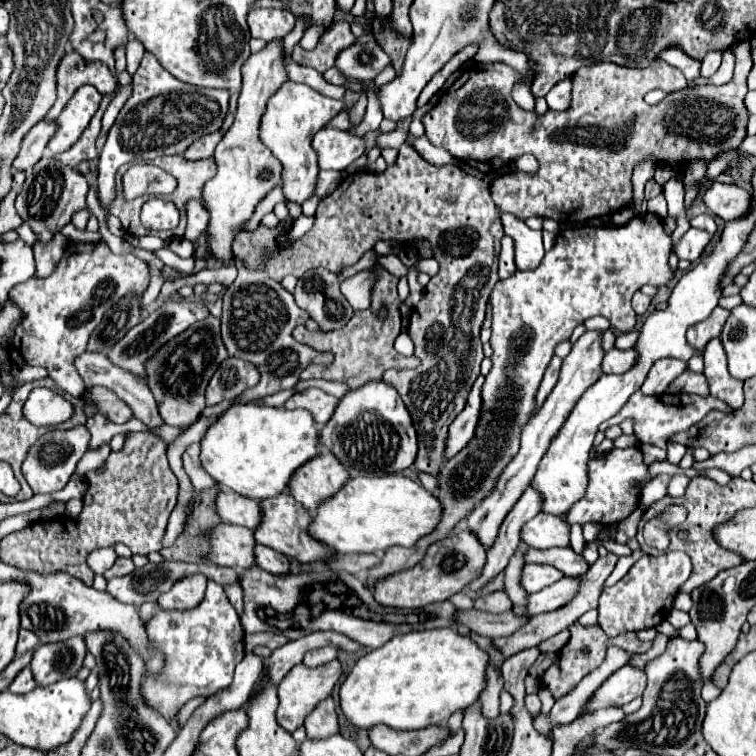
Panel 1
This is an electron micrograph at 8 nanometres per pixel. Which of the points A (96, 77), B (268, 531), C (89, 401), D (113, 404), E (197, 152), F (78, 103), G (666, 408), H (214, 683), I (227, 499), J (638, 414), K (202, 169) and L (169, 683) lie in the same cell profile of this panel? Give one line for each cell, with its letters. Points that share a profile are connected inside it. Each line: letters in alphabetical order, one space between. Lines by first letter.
A
B
C D
E
F
G J
H L
I
K

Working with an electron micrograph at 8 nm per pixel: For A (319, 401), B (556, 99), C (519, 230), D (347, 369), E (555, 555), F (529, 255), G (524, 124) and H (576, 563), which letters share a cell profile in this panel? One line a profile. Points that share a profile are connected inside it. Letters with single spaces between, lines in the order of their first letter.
A
B
C F
D
E H
G

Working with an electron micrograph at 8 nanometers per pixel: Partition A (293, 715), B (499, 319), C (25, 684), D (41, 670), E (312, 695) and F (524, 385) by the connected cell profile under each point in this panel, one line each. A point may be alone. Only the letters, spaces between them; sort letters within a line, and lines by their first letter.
A E
B F
C
D

